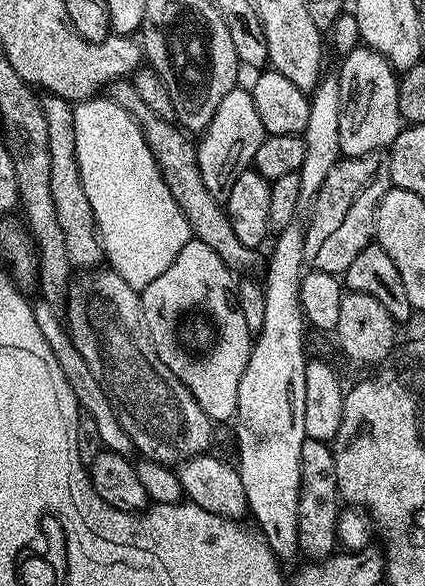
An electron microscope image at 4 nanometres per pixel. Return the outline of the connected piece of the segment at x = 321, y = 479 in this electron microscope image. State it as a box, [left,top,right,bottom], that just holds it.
[298,438,340,560]

